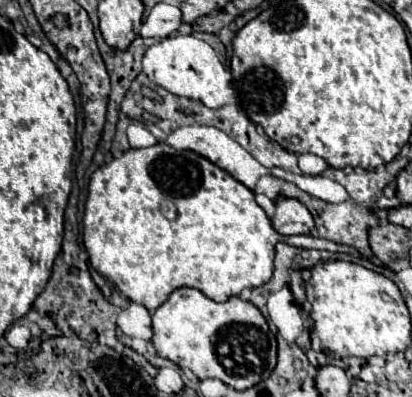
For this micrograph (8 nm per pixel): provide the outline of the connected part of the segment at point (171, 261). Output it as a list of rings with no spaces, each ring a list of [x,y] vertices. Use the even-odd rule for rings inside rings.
[[[156,143],[144,149],[128,149],[122,157],[96,169],[90,179],[84,211],[84,247],[90,255],[90,263],[102,275],[110,277],[110,281],[130,301],[144,305],[148,311],[156,311],[168,299],[168,295],[180,287],[194,287],[206,297],[222,303],[228,297],[240,295],[240,291],[246,287],[252,289],[270,281],[274,245],[280,241],[303,249],[349,253],[377,266],[384,266],[375,256],[364,257],[353,247],[330,240],[311,235],[278,235],[248,187],[238,183],[238,179],[208,159],[192,151],[172,149],[166,143]],[[164,199],[170,199],[178,209],[178,217],[174,221],[168,221],[160,213],[160,203]]]

